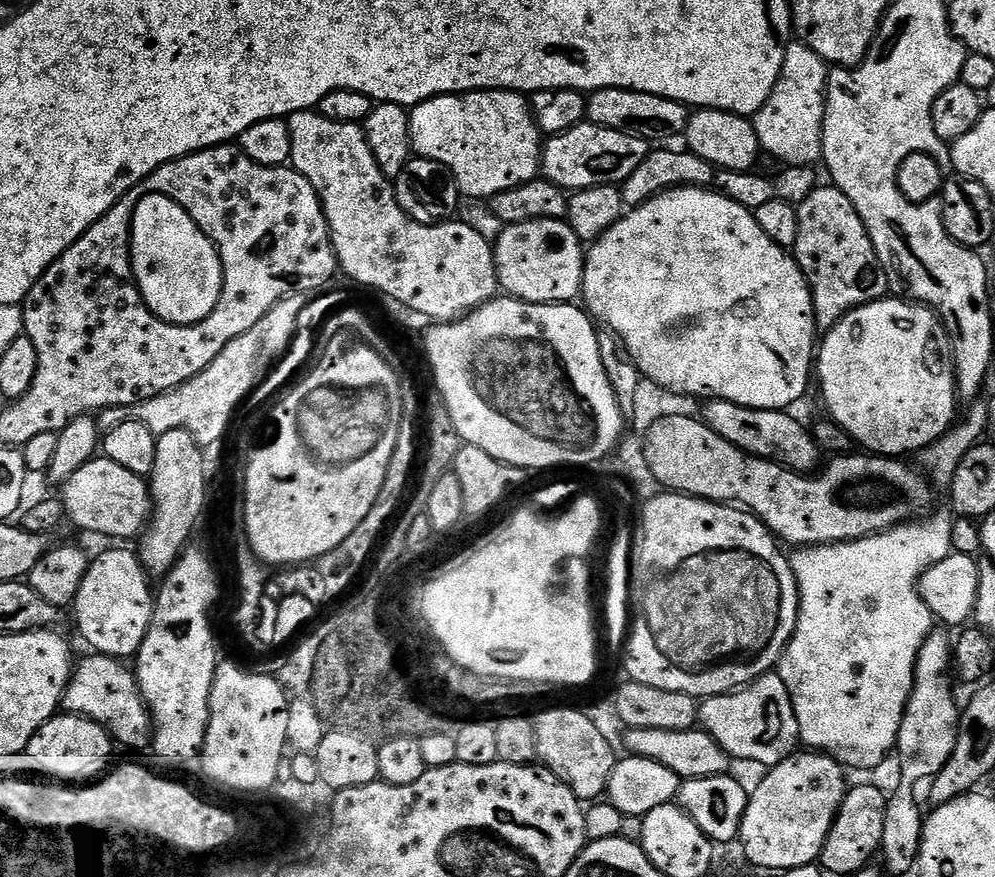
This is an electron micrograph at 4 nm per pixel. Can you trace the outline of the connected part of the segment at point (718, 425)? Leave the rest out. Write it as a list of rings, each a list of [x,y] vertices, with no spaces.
[[[710,400],[703,405],[702,419],[714,434],[726,438],[734,446],[741,448],[754,456],[764,460],[774,460],[791,468],[794,472],[812,474],[821,467],[822,449],[812,437],[809,425],[795,420],[788,410],[758,410],[757,408],[743,408],[734,402],[725,400]]]

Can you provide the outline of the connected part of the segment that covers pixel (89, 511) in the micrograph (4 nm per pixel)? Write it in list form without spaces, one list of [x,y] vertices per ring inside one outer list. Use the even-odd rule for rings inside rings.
[[[93,458],[82,466],[82,470],[70,474],[62,491],[65,517],[88,532],[117,536],[120,542],[132,542],[128,540],[135,541],[150,522],[153,503],[149,481],[138,474],[130,474],[130,470],[118,466],[118,462]]]

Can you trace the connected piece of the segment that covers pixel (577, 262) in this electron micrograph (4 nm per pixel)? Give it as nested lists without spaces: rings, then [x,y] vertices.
[[[564,220],[503,225],[495,238],[494,251],[500,287],[509,297],[528,304],[571,304],[581,295],[586,248]]]

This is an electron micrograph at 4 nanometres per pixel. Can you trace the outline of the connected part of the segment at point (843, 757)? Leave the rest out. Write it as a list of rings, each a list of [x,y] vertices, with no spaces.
[[[948,510],[935,512],[933,511],[927,518],[913,518],[896,525],[895,528],[888,528],[885,532],[863,536],[861,540],[843,540],[840,544],[800,546],[793,551],[796,553],[791,553],[792,573],[800,591],[800,613],[794,634],[786,650],[780,656],[778,675],[782,678],[792,699],[794,714],[798,718],[799,743],[805,749],[823,752],[825,756],[833,756],[842,765],[871,766],[893,755],[896,736],[899,733],[899,727],[902,726],[904,708],[907,706],[908,696],[912,693],[912,683],[915,682],[916,659],[924,640],[934,631],[934,617],[918,591],[920,575],[930,566],[942,562],[942,558],[952,555],[954,551],[954,545],[952,545],[953,513]]]

